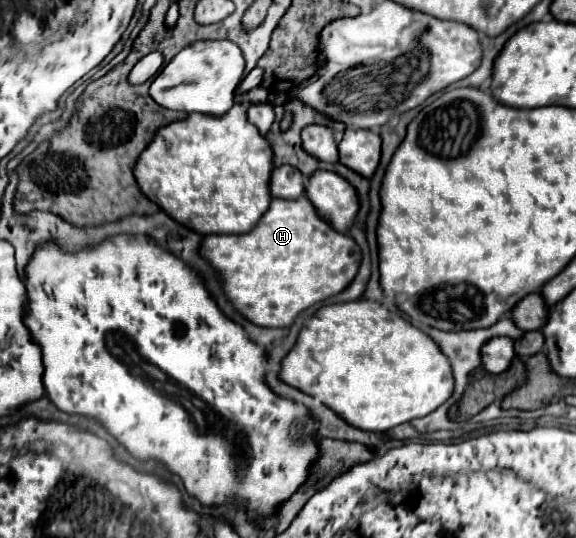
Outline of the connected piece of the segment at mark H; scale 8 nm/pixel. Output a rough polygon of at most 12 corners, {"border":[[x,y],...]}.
{"border":[[307,198],[199,254],[249,322],[291,326],[361,258]]}

